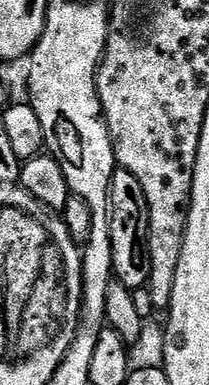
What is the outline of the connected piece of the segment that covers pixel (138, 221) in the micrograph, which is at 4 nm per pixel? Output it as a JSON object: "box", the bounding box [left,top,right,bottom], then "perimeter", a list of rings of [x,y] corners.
{"box":[109,167,151,290],"perimeter":[[[118,167],[111,178],[109,191],[109,218],[111,220],[111,246],[113,247],[113,275],[116,283],[130,290],[144,288],[151,278],[151,250],[147,250],[149,211],[143,186],[127,169]]]}

